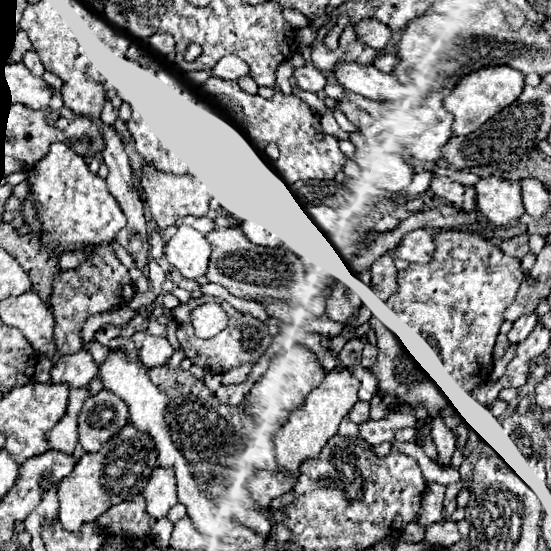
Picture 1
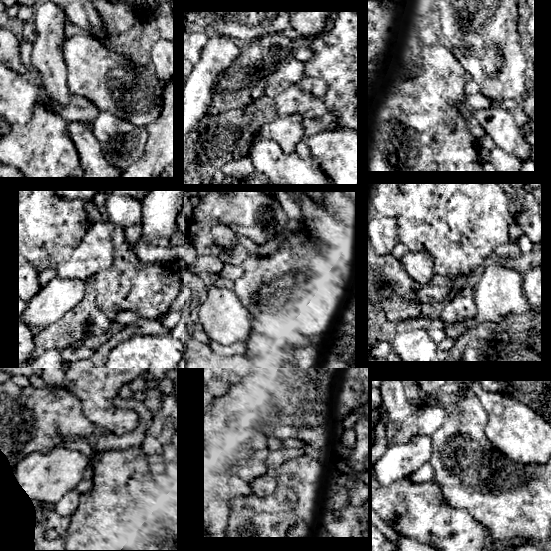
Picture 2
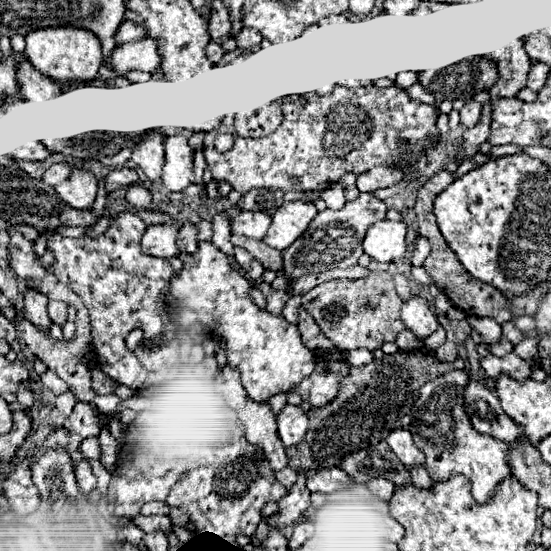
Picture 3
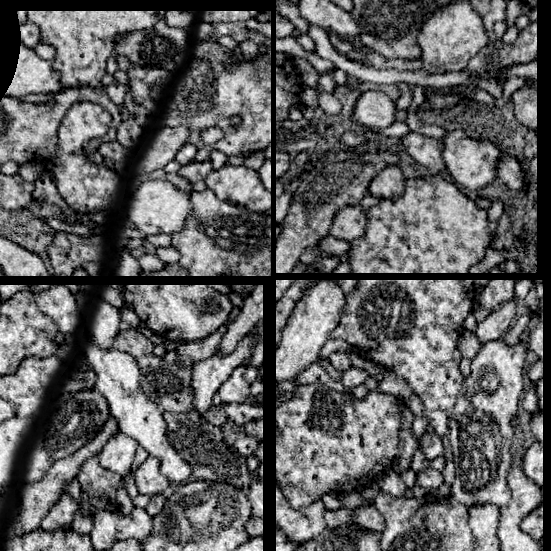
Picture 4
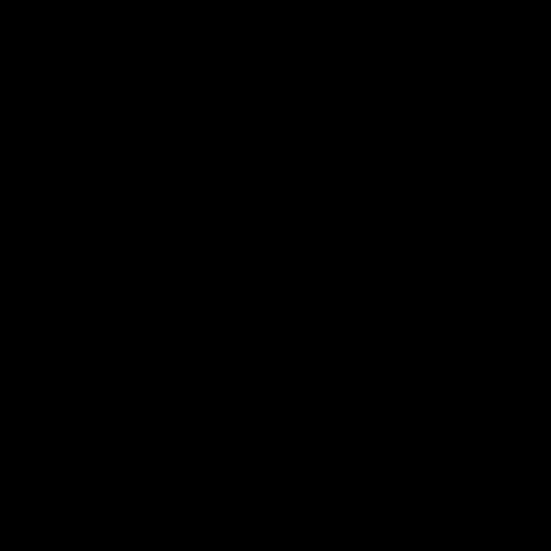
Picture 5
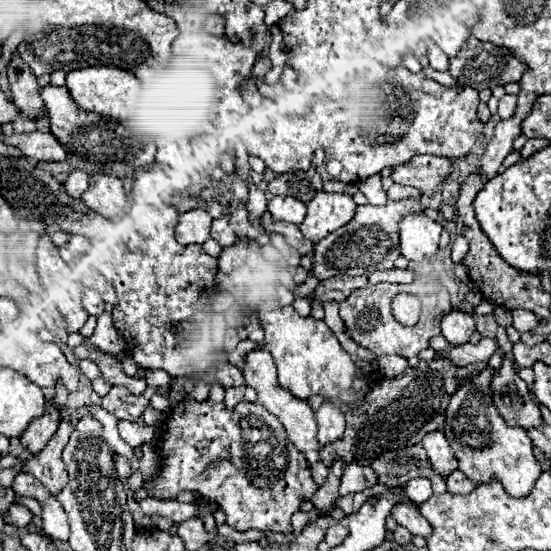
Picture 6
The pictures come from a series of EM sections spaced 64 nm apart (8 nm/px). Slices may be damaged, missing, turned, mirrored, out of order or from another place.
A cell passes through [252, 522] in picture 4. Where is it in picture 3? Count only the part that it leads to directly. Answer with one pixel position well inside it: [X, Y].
[305, 530]

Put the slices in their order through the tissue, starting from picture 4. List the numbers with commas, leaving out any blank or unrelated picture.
4, 2, 1, 6, 3

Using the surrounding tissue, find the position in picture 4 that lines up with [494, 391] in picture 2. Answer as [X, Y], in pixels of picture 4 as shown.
[431, 81]

